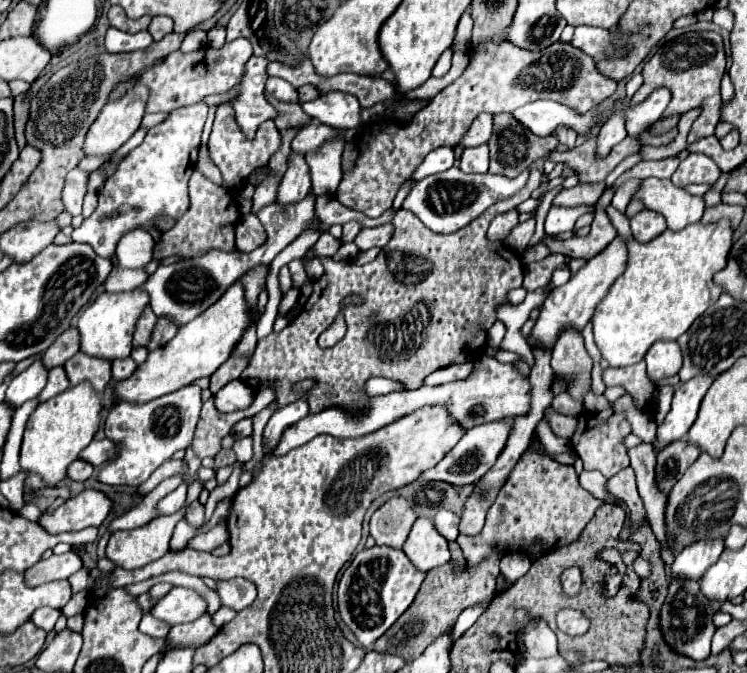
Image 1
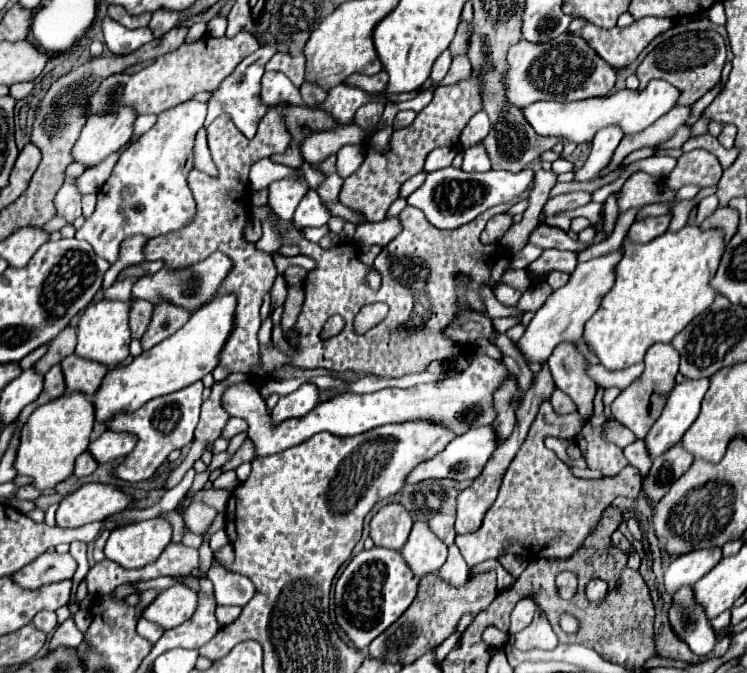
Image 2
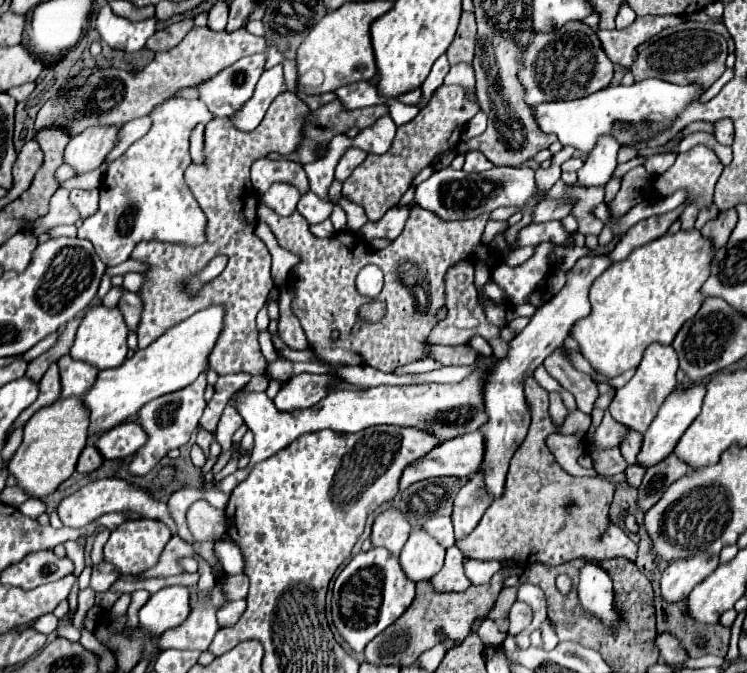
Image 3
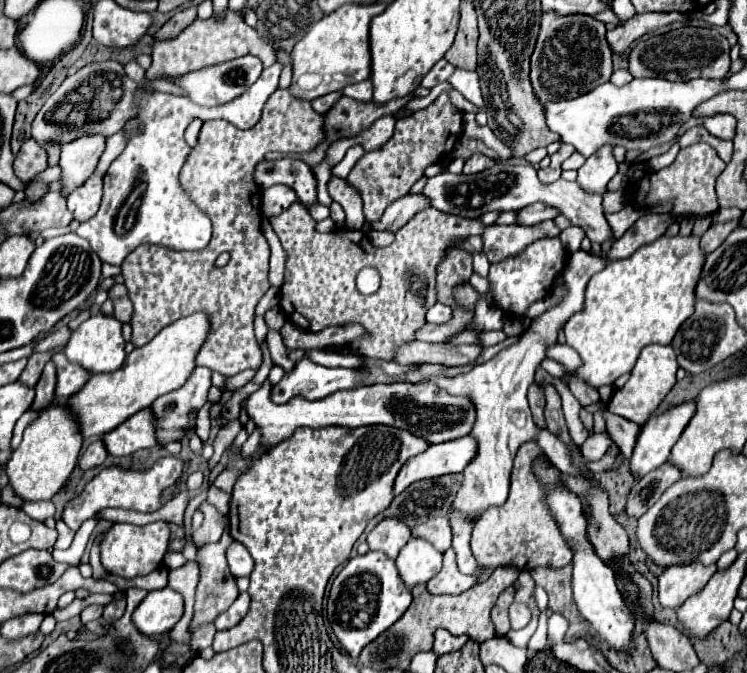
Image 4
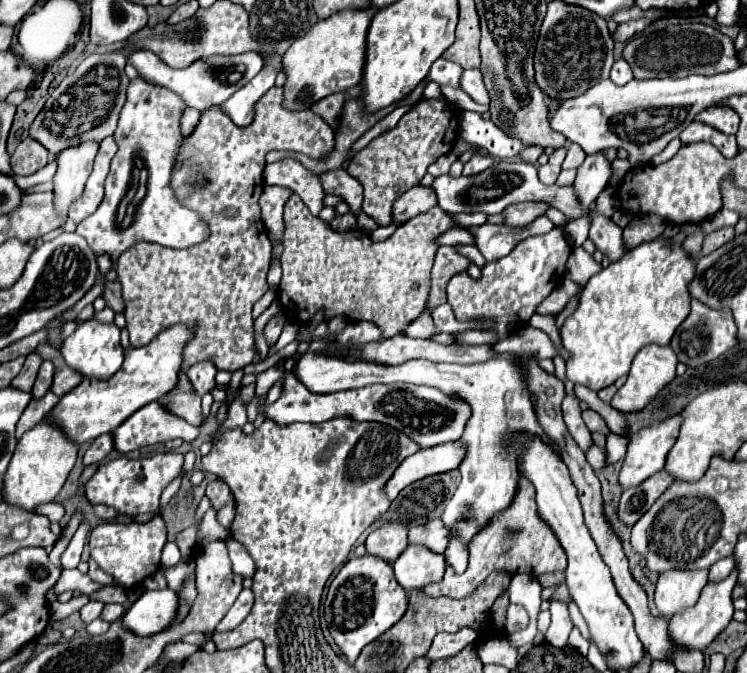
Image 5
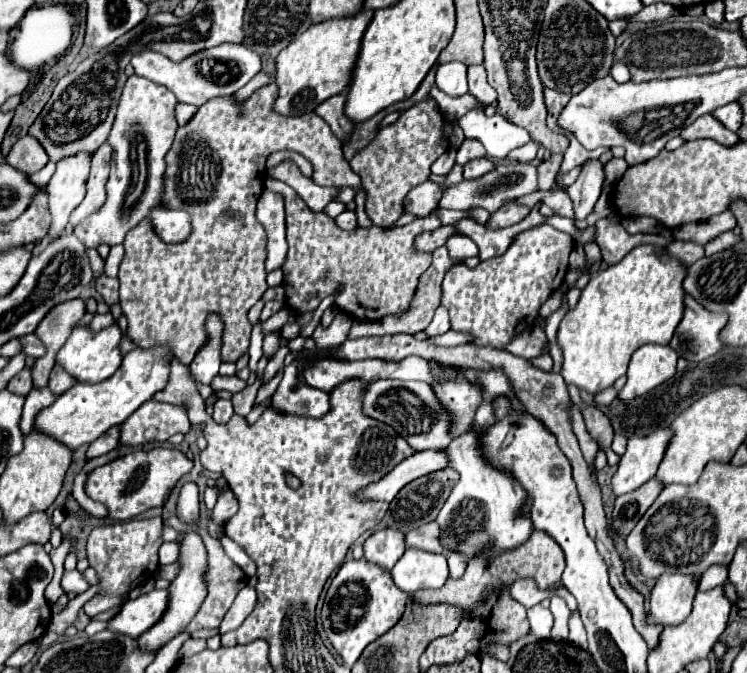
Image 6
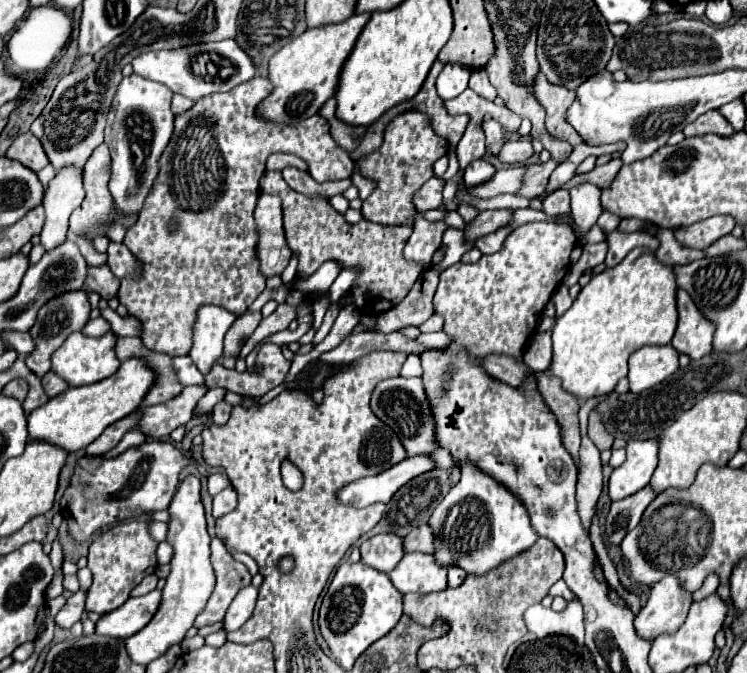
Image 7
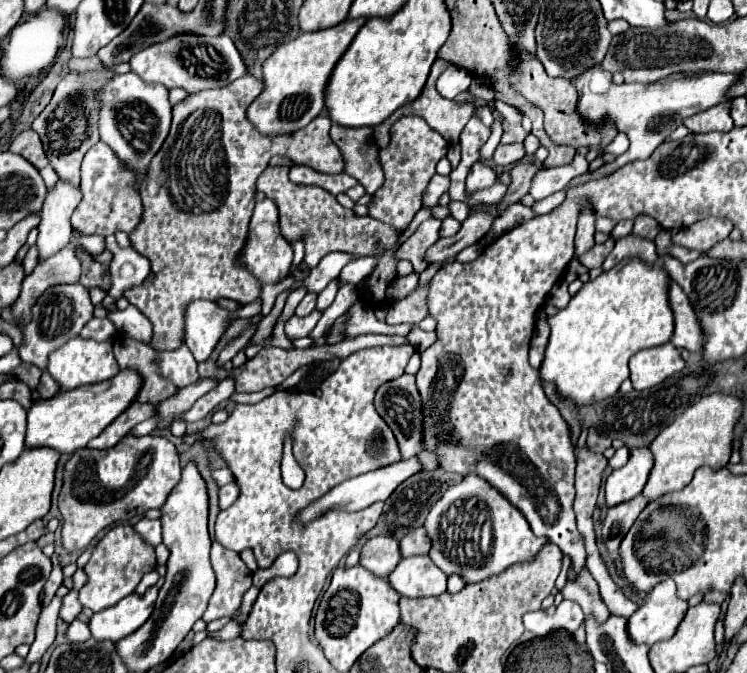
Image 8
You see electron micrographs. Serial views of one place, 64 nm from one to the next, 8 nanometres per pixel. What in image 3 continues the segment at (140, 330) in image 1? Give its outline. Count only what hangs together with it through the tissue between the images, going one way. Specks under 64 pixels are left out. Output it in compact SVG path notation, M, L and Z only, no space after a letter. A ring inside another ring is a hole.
M128 290L122 292L120 302L118 302L118 310L124 316L124 322L130 330L136 330L136 324L140 320L140 298Z

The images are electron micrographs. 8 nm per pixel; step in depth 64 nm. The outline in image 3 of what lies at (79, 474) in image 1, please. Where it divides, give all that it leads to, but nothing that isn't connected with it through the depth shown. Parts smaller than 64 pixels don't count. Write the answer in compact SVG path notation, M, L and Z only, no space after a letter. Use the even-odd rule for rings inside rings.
M86 446L86 448L82 450L82 454L80 454L80 458L78 458L76 470L82 472L82 474L88 474L88 472L96 470L102 462L104 462L104 458L102 458L100 450L98 450L96 446Z

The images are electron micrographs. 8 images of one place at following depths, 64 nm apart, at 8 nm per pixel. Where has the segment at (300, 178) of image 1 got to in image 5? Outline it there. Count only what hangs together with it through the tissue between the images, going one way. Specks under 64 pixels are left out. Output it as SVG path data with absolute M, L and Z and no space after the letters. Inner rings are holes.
M264 186L264 192L260 196L260 210L262 210L262 222L268 230L268 234L274 238L272 244L272 256L280 258L284 252L282 246L282 234L284 234L284 204L290 196L290 190L284 186Z

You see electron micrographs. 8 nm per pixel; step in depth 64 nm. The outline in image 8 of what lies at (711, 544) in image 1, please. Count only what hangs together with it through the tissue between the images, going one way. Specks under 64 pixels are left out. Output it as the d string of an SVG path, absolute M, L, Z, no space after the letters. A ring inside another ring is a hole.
M672 580L660 582L650 592L648 602L644 602L628 620L626 630L630 642L638 646L652 646L656 642L668 640L676 632L686 610L688 602L676 596L676 584L672 584Z

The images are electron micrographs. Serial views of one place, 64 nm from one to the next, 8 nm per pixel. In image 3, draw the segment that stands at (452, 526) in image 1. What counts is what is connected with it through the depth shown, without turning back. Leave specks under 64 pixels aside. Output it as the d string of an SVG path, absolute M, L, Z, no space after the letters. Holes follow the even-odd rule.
M432 516L430 520L424 522L422 528L424 528L432 538L436 538L442 548L454 546L454 532L452 532L450 516Z

